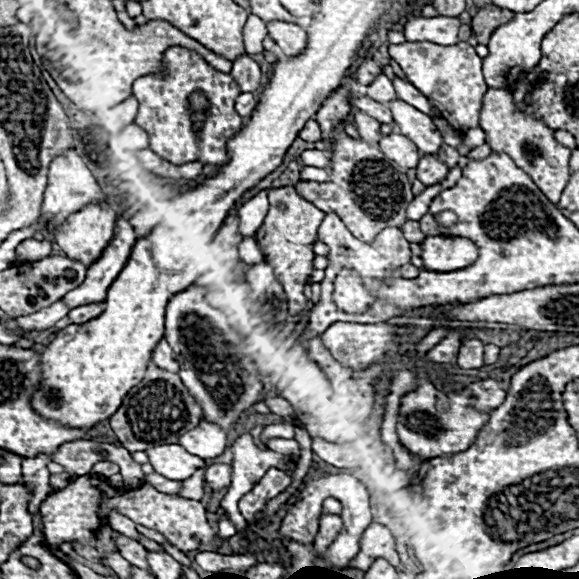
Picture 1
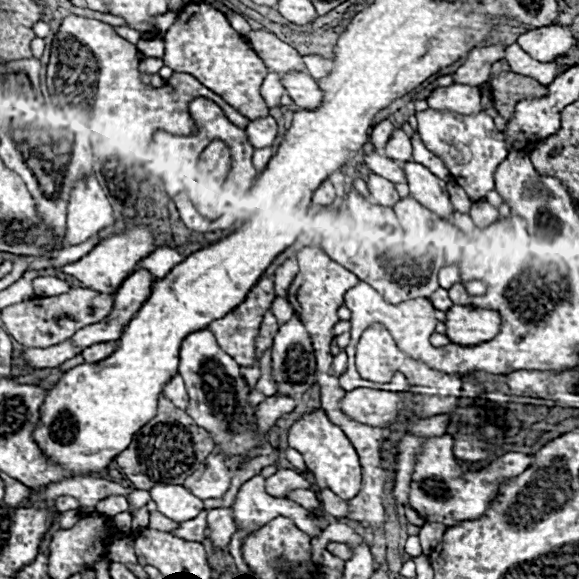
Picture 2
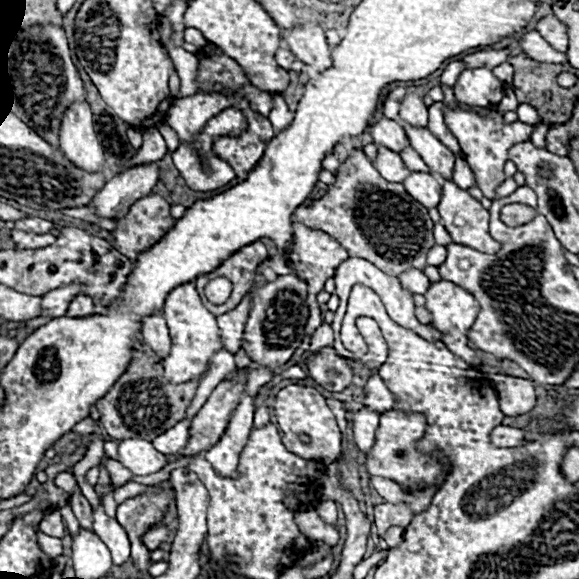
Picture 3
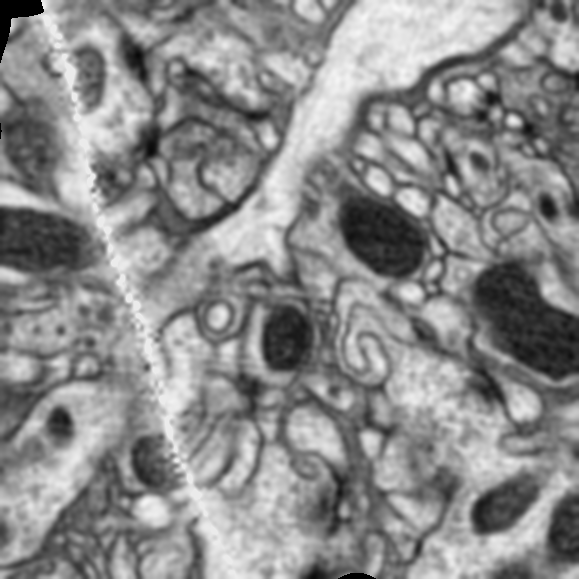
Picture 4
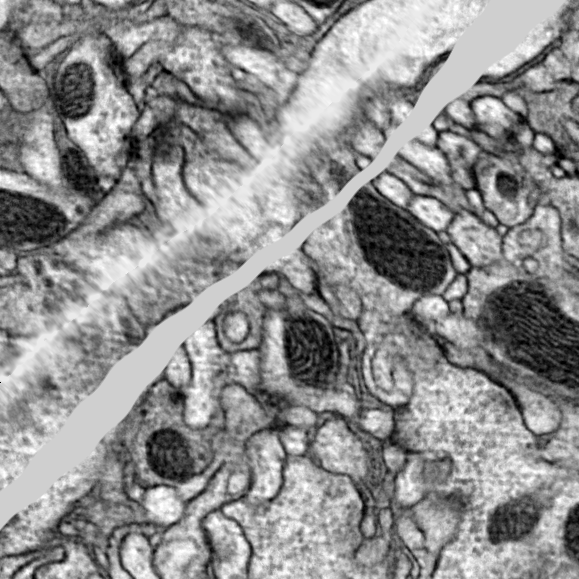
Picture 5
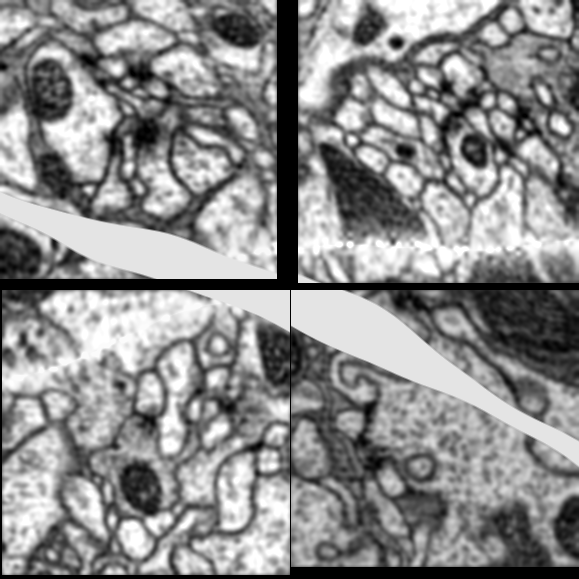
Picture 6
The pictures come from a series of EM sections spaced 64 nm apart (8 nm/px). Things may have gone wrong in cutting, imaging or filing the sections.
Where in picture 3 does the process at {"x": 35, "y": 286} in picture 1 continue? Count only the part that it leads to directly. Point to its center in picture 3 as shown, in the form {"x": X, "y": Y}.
{"x": 76, "y": 257}

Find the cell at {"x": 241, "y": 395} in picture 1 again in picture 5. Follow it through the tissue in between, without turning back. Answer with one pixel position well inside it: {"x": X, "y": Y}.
{"x": 208, "y": 359}

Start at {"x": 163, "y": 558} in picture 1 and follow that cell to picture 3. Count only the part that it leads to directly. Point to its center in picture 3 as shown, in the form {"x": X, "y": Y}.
{"x": 106, "y": 527}

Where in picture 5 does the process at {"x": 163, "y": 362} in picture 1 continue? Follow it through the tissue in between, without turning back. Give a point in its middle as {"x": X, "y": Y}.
{"x": 177, "y": 371}

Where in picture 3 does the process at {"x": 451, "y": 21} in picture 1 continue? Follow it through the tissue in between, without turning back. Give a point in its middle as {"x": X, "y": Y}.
{"x": 477, "y": 87}

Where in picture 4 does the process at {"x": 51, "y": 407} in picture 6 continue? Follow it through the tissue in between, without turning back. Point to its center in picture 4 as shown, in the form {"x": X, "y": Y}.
{"x": 86, "y": 367}

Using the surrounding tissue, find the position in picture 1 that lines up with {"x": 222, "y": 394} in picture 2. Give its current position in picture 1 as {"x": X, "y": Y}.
{"x": 208, "y": 351}

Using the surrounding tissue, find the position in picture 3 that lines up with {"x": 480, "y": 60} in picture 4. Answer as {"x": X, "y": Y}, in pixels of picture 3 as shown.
{"x": 498, "y": 51}

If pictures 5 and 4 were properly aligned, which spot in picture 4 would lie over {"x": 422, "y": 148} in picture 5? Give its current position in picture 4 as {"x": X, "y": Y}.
{"x": 403, "y": 137}

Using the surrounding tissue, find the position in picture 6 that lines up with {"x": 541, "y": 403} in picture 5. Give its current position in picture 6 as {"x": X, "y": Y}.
{"x": 532, "y": 383}

